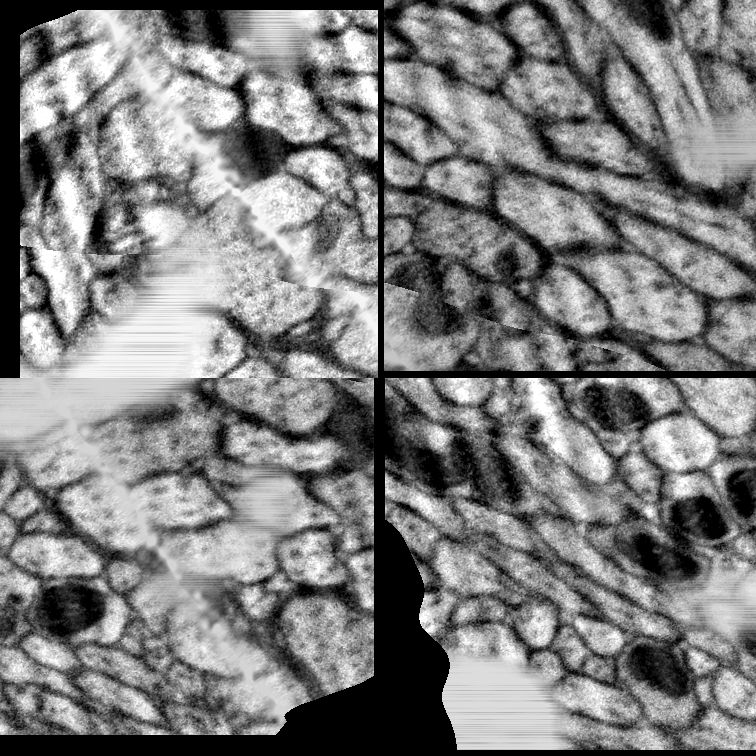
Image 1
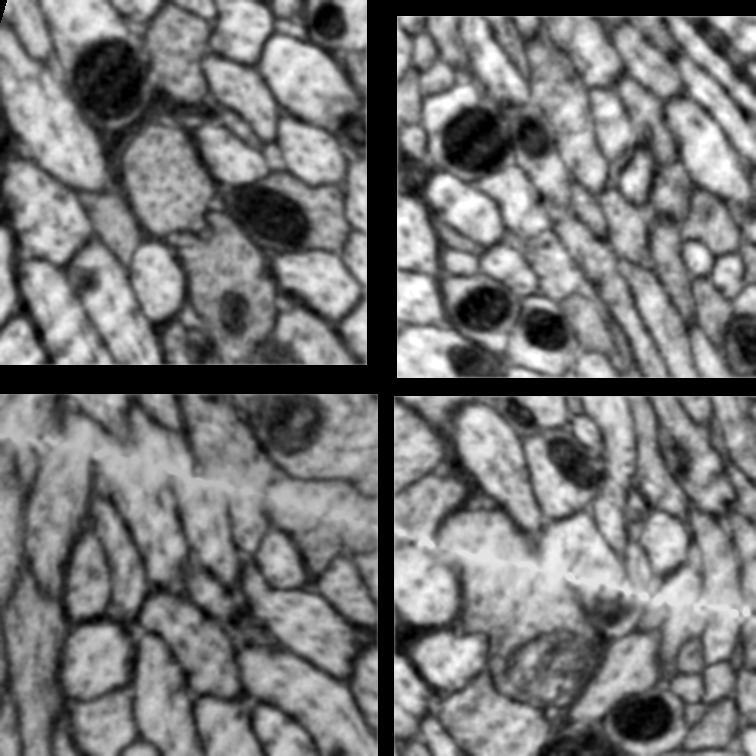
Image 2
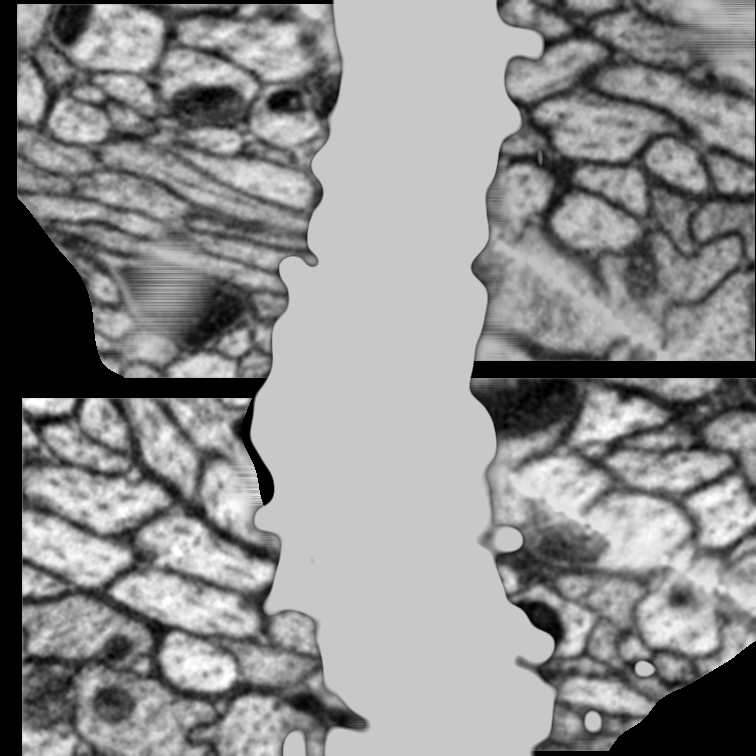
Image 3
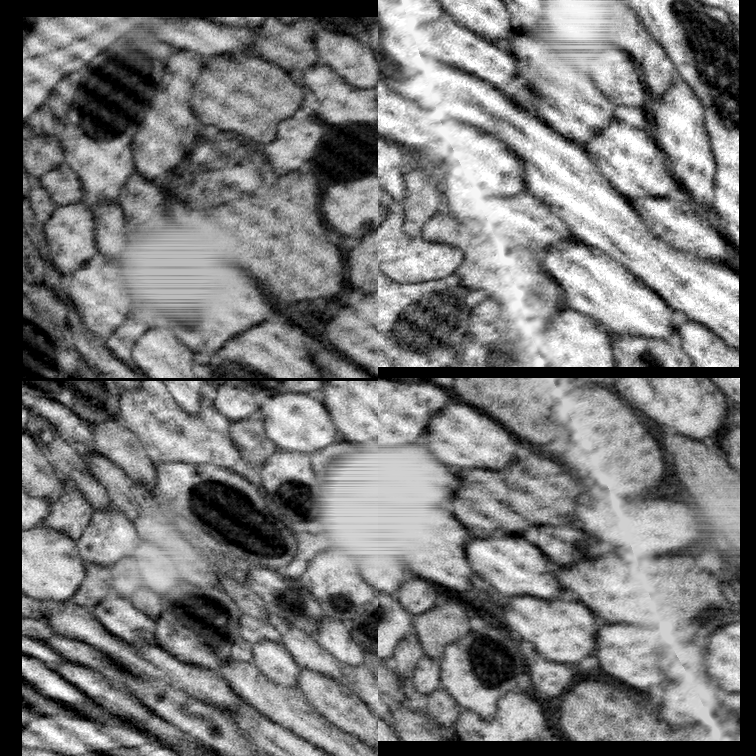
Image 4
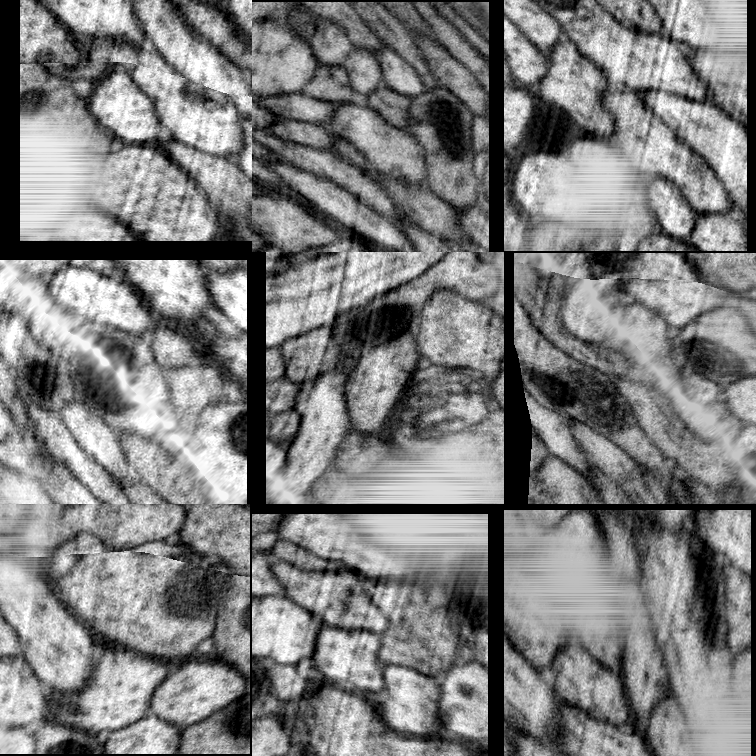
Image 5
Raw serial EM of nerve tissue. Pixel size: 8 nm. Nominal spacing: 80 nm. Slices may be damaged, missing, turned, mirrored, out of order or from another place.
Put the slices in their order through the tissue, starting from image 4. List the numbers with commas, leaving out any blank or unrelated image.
4, 1, 5, 2, 3

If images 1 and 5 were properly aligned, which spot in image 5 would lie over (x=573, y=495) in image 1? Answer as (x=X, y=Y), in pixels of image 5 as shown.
(x=671, y=432)

